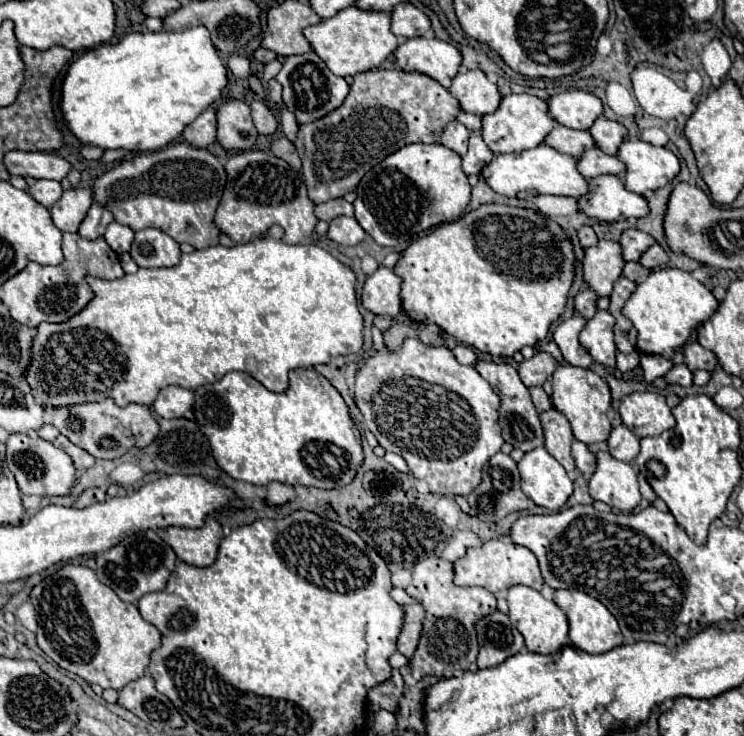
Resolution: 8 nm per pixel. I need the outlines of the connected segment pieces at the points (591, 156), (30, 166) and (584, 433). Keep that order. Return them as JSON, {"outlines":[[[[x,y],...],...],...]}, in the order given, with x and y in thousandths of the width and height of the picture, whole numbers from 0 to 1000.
{"outlines":[[[[792,202],[781,216],[778,216],[778,232],[784,235],[784,240],[794,243],[794,240],[802,240],[802,238],[810,238],[810,235],[819,235],[819,238],[835,238],[840,232],[840,224],[837,219],[832,219],[829,213],[824,211],[816,211],[810,208],[808,202]]],[[[15,205],[7,211],[7,224],[15,238],[44,240],[44,243],[74,243],[82,246],[93,232],[95,221],[71,208],[26,208]]],[[[751,493],[743,507],[741,545],[746,556],[754,558],[765,569],[773,596],[792,605],[792,602],[813,599],[819,594],[821,575],[816,569],[816,556],[821,553],[821,531],[819,531],[819,523],[805,510],[800,510],[794,501]]]]}

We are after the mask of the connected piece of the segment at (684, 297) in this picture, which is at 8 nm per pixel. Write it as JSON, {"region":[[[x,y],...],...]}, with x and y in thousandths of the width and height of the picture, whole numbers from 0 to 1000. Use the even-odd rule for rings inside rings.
{"region":[[[883,365],[864,385],[856,387],[853,398],[837,417],[837,428],[856,447],[856,477],[870,482],[888,482],[905,488],[905,482],[921,469],[929,458],[929,450],[950,436],[966,412],[958,398],[940,385],[929,371],[915,365]]]}

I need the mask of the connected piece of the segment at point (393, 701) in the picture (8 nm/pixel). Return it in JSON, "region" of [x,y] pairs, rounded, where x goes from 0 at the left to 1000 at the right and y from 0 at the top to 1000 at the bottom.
{"region":[[[528,909],[528,920],[526,925],[517,925],[515,931],[499,936],[496,942],[496,955],[504,961],[504,963],[520,963],[526,969],[534,966],[534,955],[542,944],[542,936],[544,936],[544,925],[542,925],[542,917],[536,914],[536,909]]]}

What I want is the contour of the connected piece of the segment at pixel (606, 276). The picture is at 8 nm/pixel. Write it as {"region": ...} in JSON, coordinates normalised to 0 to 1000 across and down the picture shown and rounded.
{"region":[[[808,325],[800,336],[792,336],[786,341],[784,355],[784,374],[786,385],[794,387],[805,398],[805,404],[813,404],[824,395],[824,385],[837,371],[837,338],[829,327],[813,327]]]}

